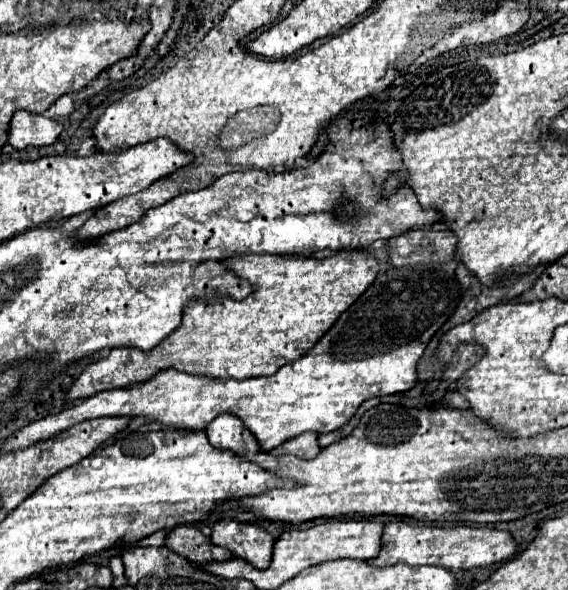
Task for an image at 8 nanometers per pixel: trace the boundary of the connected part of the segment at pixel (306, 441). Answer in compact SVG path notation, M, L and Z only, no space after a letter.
M302 433L294 439L288 439L286 443L282 443L282 447L276 447L274 451L270 451L272 455L284 455L284 453L290 453L290 455L296 455L300 459L314 459L318 453L320 453L320 447L318 447L318 437L314 433Z

